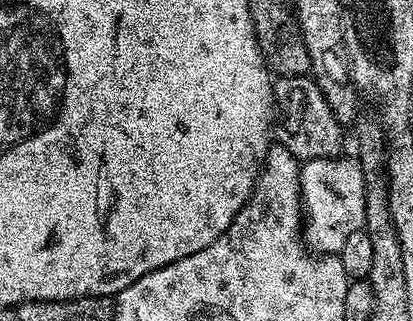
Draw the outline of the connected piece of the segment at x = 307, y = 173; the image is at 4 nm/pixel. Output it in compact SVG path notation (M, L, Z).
M354 158L308 159L299 171L299 198L305 222L301 227L301 238L317 255L338 255L343 242L353 233L364 230L367 221L367 186L361 165Z

